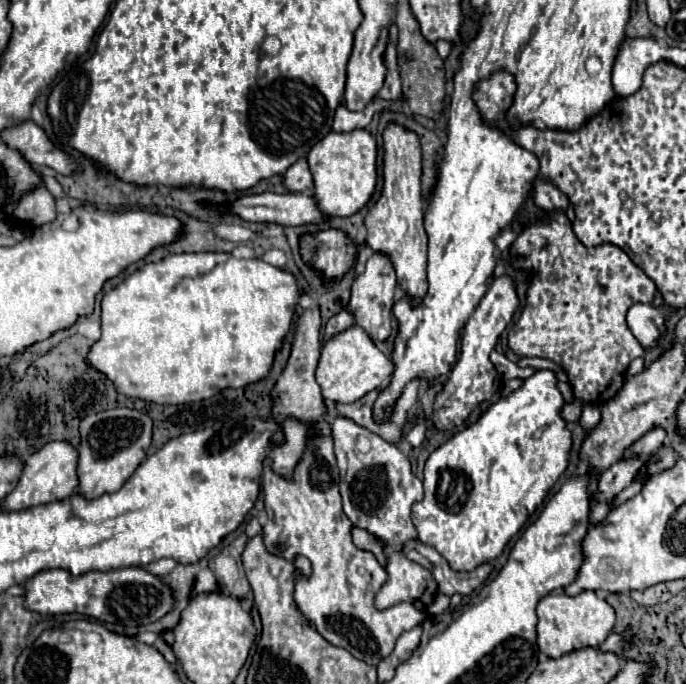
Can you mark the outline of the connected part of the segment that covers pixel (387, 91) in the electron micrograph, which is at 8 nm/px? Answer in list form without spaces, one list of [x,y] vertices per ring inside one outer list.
[[[392,24],[390,26],[390,44],[386,48],[386,80],[384,80],[384,86],[382,90],[378,92],[380,98],[384,100],[400,100],[400,80],[398,80],[398,66],[394,64],[396,60],[396,36],[398,36],[398,30],[396,26]]]

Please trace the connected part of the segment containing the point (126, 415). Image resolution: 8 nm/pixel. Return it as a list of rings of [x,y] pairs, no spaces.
[[[114,408],[86,416],[80,422],[78,448],[78,494],[94,500],[106,492],[116,492],[144,460],[152,442],[152,420],[130,408]]]

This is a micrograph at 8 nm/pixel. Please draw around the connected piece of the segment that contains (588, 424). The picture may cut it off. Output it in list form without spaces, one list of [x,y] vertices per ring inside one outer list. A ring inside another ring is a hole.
[[[584,404],[582,418],[580,418],[580,424],[584,428],[594,428],[600,422],[600,418],[602,418],[602,414],[600,414],[600,408],[596,404]]]

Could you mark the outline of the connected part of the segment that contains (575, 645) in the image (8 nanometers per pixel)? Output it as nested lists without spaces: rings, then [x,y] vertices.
[[[556,590],[544,596],[538,606],[538,648],[542,654],[550,658],[560,658],[580,648],[600,646],[612,632],[616,624],[614,608],[602,600],[596,592],[580,592],[578,596],[566,596],[564,592]]]

